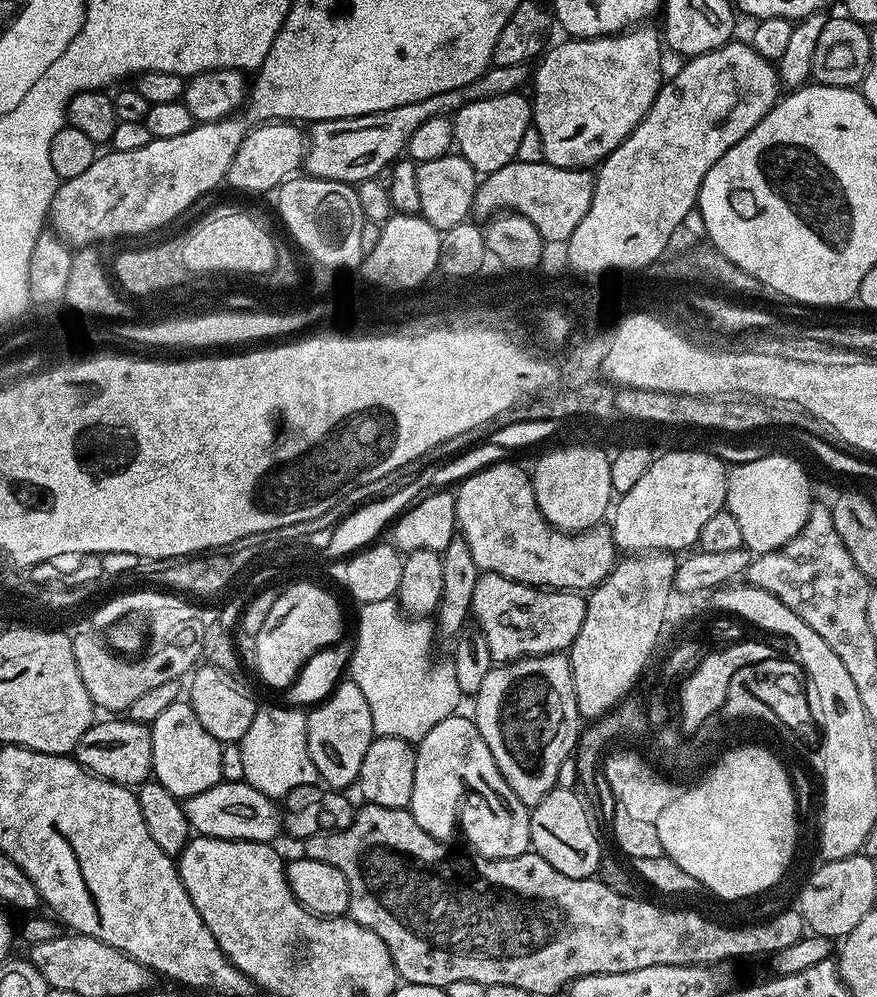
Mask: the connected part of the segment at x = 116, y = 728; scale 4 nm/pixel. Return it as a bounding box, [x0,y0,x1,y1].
[74,718,153,786]

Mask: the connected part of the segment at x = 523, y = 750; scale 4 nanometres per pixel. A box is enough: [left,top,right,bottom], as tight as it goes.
[474,652,582,806]

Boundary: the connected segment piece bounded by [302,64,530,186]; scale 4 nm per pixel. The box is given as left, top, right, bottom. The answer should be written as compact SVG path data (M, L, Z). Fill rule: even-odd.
M492 64L484 71L483 76L478 77L473 84L468 85L466 91L462 88L446 90L442 94L432 94L430 98L419 101L416 104L407 104L406 106L394 106L385 112L375 112L365 116L355 116L345 120L318 120L311 125L310 131L306 136L306 151L304 153L303 171L310 176L317 176L323 180L337 180L343 184L357 185L362 180L371 180L384 168L389 167L393 162L401 159L402 153L407 149L410 142L410 134L426 122L426 118L435 116L451 117L461 106L468 103L469 100L484 100L488 96L501 96L511 92L523 89L530 76L528 64L519 64L518 66L498 66Z

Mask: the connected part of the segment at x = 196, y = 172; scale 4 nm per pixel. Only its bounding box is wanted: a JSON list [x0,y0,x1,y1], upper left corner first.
[50,114,249,246]

